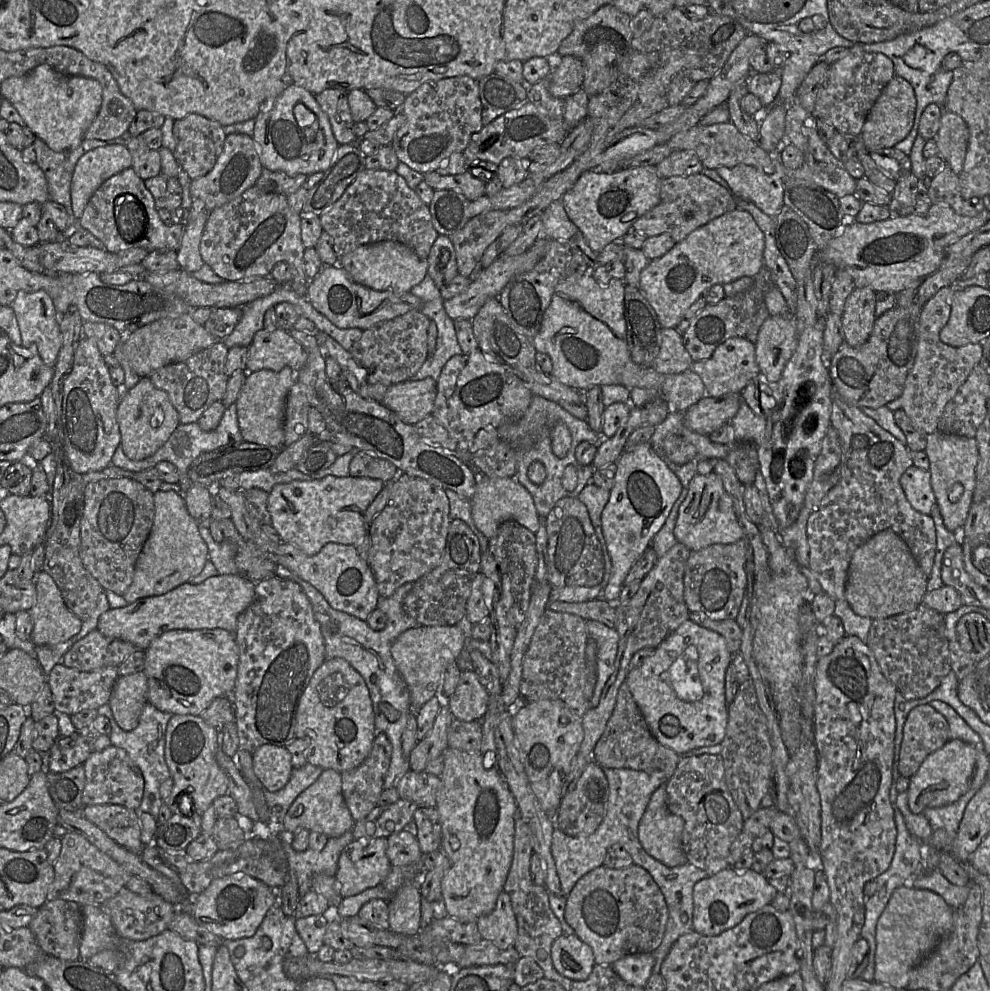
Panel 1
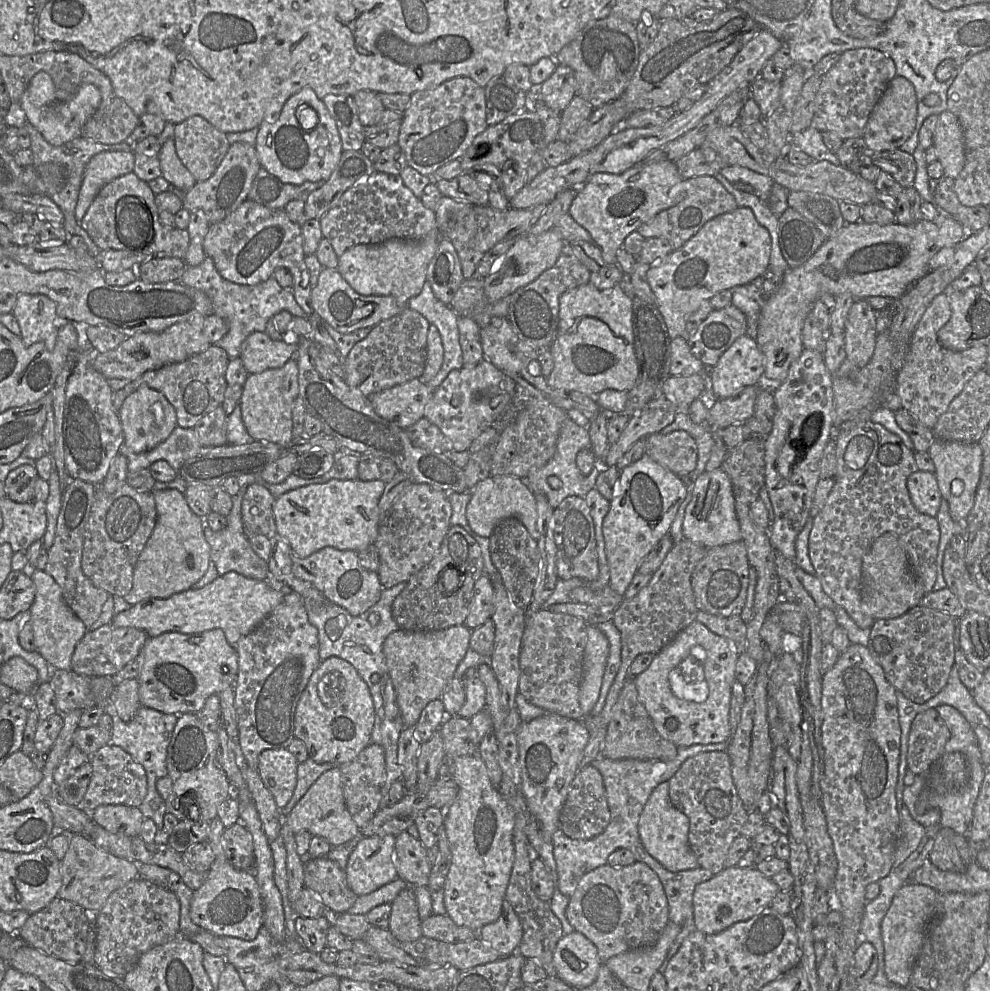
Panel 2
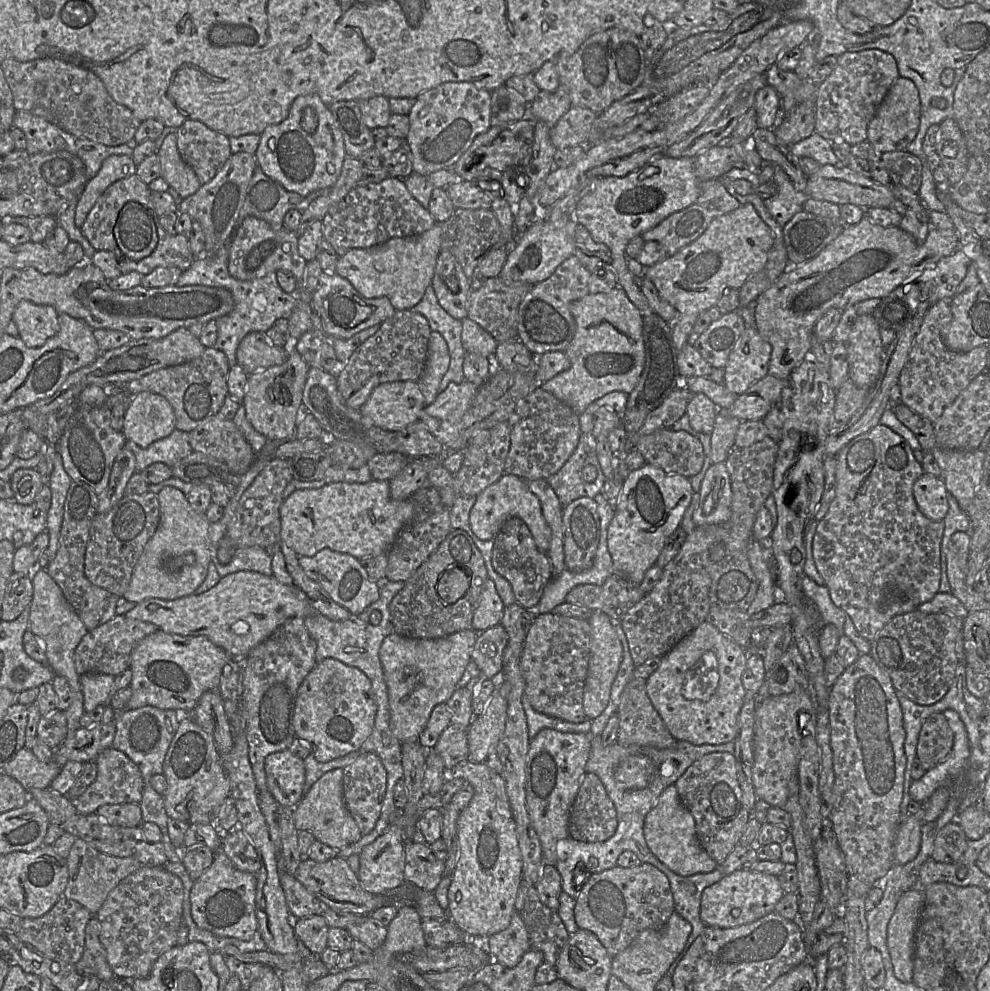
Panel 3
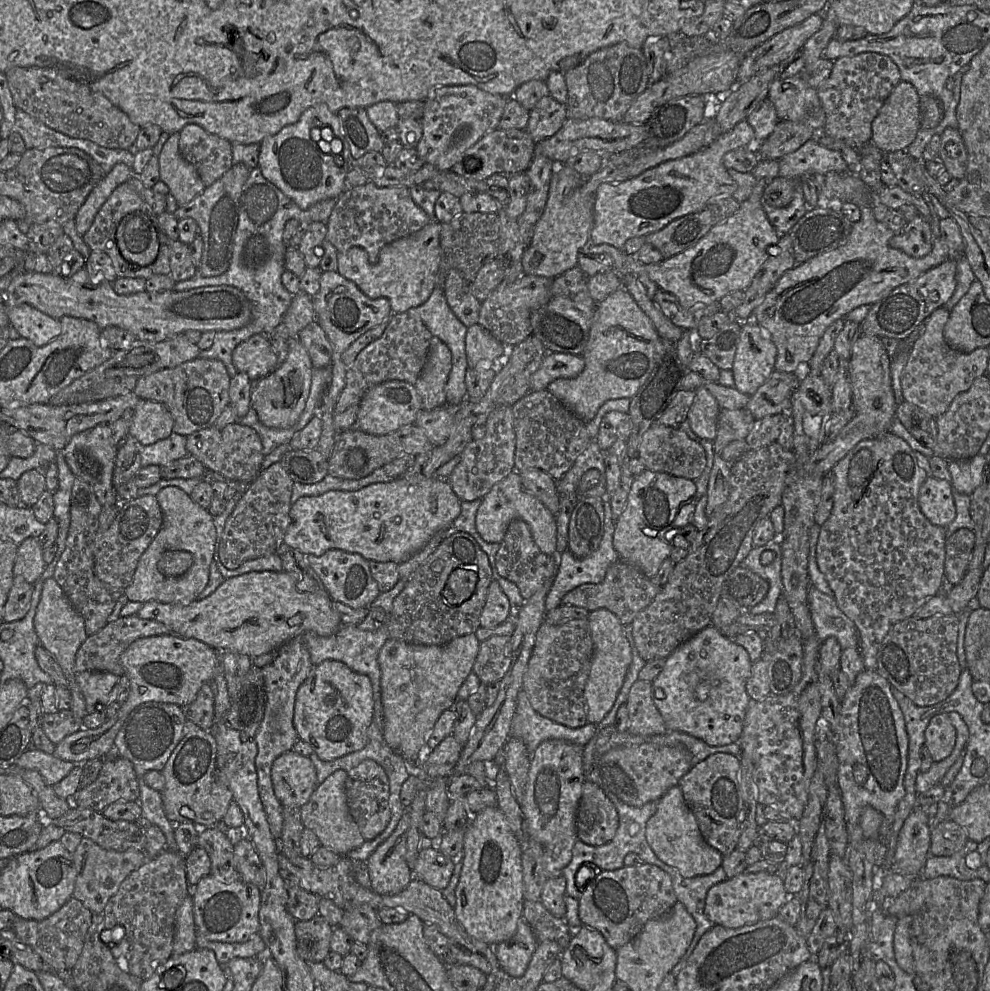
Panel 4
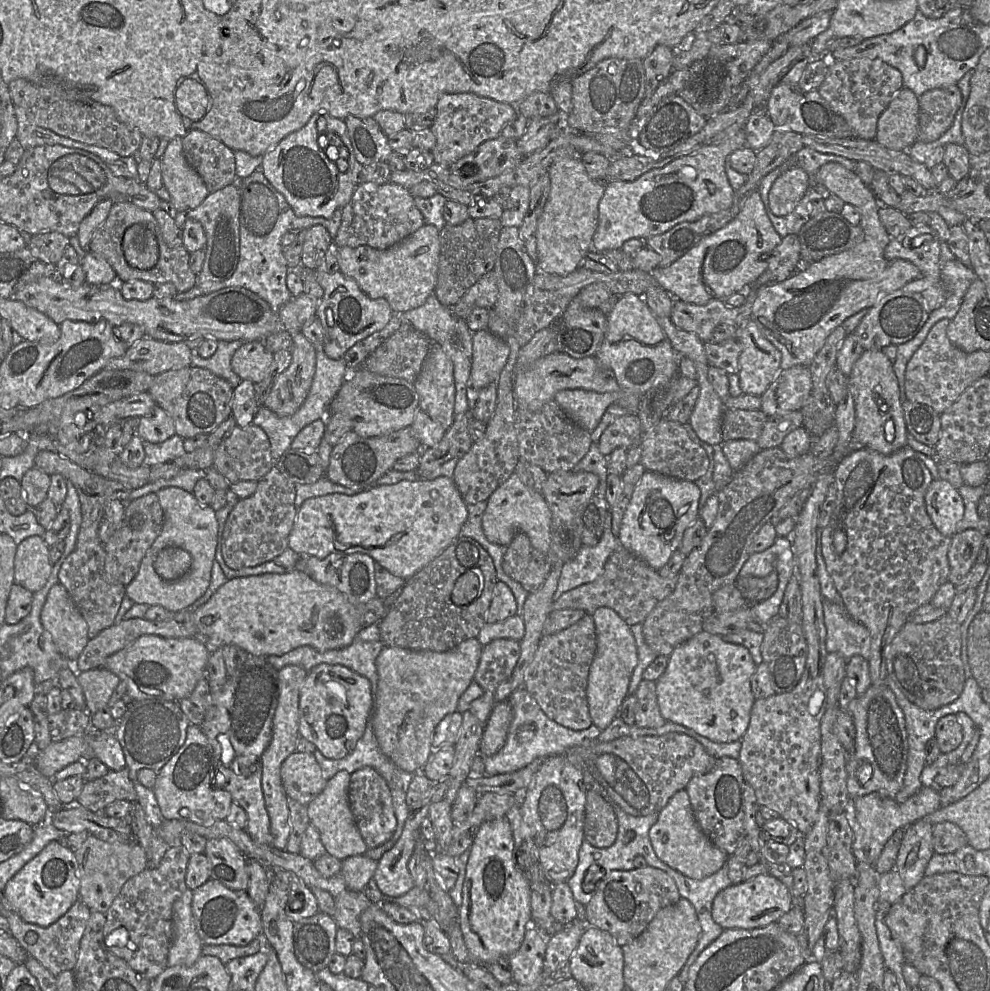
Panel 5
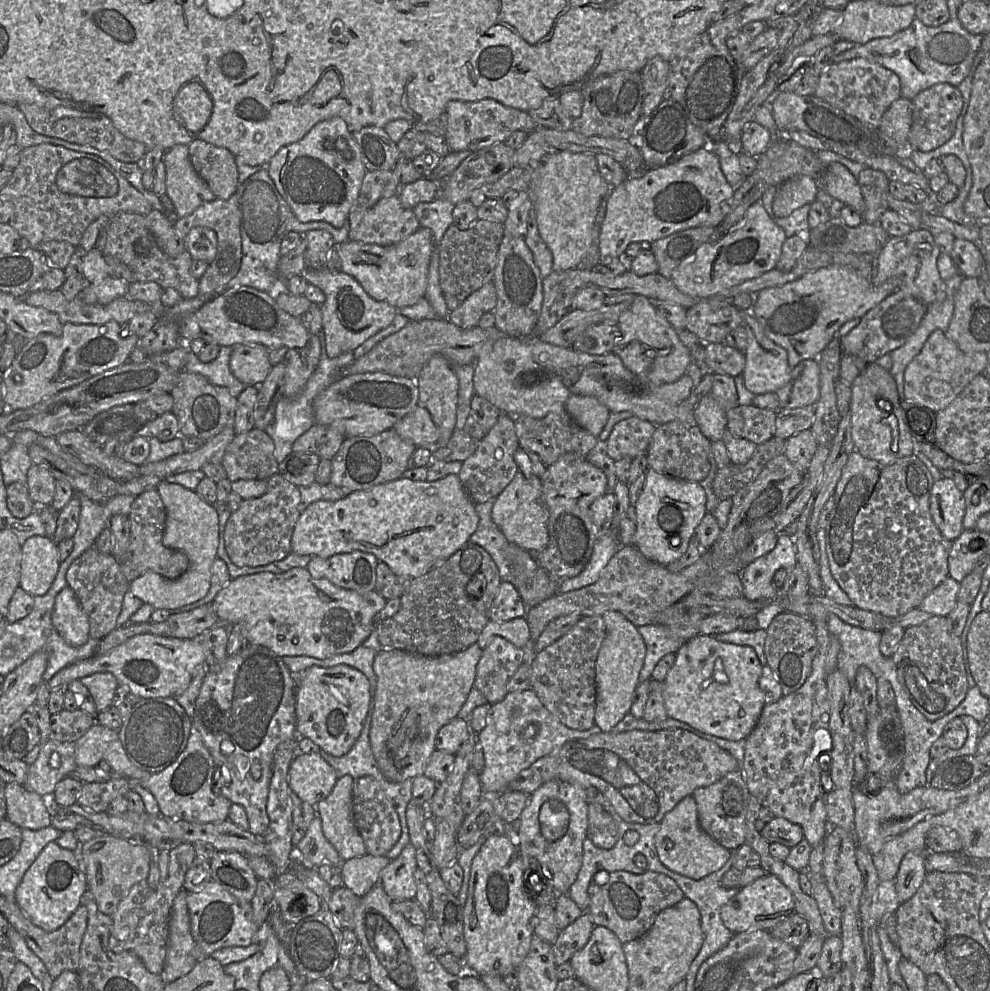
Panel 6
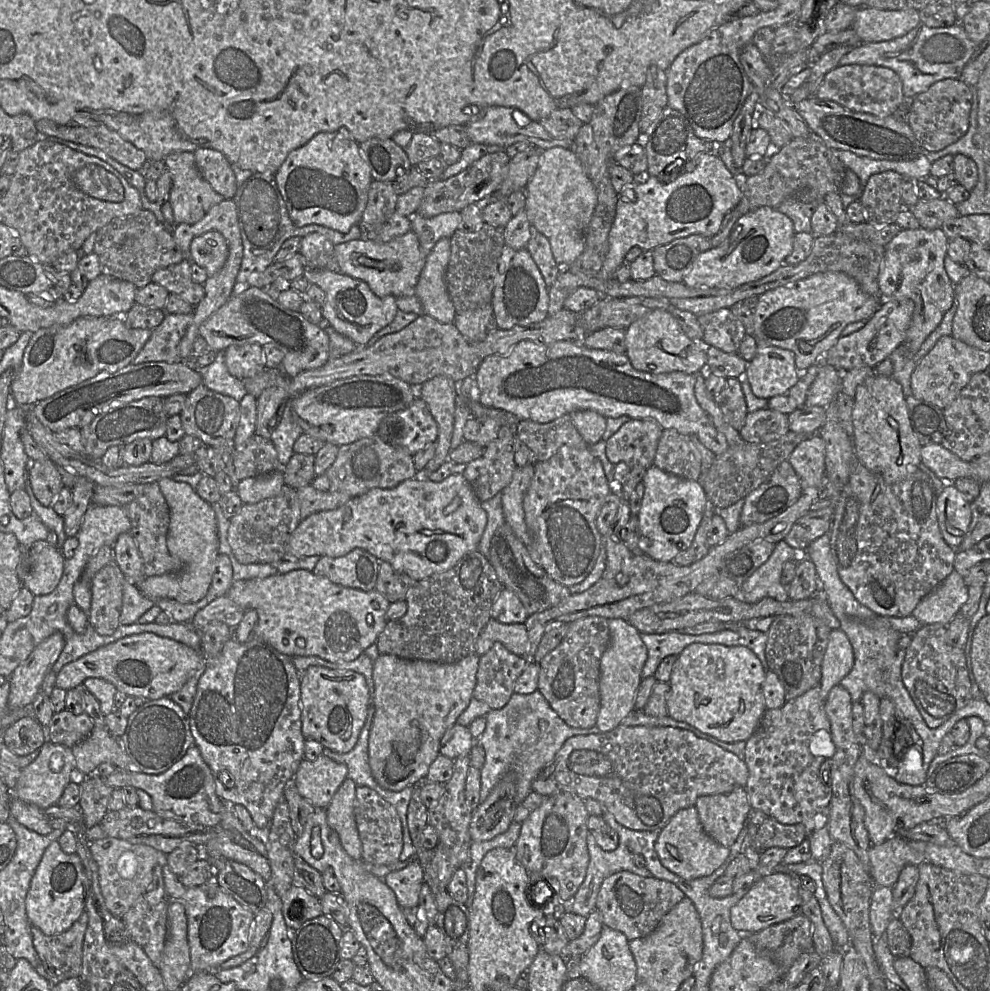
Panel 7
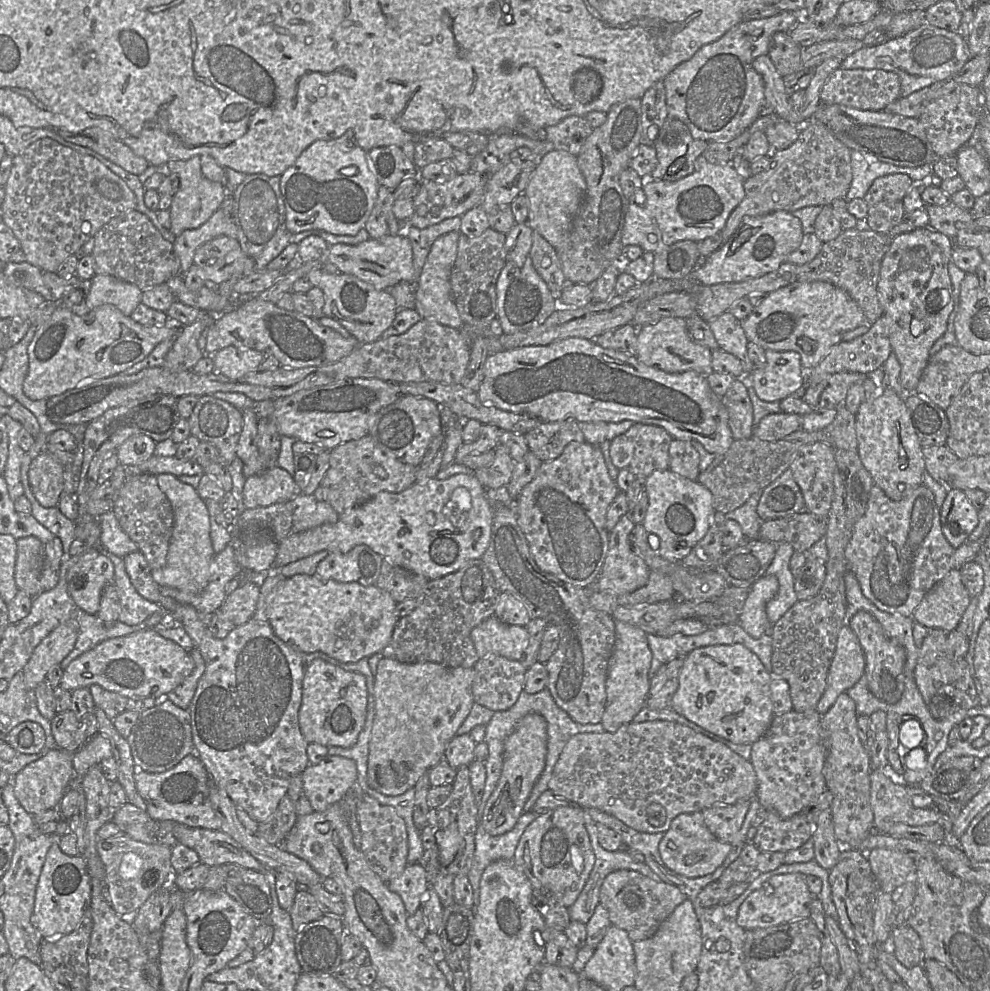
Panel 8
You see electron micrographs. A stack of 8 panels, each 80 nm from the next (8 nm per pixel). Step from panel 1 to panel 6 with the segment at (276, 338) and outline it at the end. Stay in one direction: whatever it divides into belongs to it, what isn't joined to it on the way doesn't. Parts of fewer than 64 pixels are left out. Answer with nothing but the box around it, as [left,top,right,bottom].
[229,343,271,386]

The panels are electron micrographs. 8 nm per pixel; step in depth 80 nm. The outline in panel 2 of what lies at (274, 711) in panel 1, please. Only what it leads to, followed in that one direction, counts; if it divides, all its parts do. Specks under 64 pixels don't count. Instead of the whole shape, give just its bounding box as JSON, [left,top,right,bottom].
[234,589,321,770]

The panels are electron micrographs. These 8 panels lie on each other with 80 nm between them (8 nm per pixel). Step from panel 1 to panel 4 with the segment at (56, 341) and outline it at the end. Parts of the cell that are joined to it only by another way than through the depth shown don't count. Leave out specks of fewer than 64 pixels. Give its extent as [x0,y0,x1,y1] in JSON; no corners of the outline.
[6,303,61,347]

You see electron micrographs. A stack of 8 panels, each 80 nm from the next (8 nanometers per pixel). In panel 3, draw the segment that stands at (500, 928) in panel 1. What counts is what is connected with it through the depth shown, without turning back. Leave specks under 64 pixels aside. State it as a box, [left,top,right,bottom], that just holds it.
[484,911,531,967]

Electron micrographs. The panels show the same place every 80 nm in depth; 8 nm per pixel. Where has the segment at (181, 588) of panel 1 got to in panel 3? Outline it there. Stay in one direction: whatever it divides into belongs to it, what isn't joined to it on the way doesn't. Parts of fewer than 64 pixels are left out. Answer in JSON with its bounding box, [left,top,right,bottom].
[125,571,315,659]

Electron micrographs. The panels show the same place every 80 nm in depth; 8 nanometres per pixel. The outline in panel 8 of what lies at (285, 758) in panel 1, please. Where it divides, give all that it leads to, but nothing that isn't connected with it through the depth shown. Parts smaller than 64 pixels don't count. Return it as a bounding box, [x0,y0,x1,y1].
[301,755,356,811]

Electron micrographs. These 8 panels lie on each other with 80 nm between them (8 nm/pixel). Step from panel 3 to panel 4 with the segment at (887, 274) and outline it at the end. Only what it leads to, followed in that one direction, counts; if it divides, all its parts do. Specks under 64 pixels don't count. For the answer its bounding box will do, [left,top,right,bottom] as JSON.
[751,172,954,373]

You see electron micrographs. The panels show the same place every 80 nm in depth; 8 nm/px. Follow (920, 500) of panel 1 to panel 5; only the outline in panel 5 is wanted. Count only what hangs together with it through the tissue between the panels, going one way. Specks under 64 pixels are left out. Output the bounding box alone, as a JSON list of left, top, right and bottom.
[924,479,965,537]

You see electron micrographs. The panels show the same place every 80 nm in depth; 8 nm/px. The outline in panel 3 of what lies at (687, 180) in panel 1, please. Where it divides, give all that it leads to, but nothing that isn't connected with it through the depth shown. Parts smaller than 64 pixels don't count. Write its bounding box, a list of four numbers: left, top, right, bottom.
[641,179,740,256]

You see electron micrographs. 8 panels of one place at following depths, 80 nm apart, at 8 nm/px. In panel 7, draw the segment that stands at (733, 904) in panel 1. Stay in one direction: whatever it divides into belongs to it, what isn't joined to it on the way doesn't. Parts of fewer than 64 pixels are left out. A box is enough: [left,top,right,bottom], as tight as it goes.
[731,873,801,935]

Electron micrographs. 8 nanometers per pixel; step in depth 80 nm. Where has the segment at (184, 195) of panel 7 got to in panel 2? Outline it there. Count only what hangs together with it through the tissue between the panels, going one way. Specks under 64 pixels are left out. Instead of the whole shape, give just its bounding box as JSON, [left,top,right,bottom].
[158,138,196,192]

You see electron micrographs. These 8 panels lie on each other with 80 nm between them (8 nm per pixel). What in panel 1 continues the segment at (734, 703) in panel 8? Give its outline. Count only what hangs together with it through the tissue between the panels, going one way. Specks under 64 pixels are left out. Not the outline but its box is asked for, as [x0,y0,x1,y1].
[625,620,732,755]

